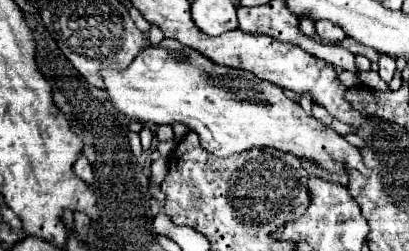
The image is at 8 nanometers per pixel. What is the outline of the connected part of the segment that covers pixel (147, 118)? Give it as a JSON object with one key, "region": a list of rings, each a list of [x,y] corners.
{"region":[[[164,39],[158,47],[152,45],[144,49],[126,71],[102,71],[102,79],[110,101],[120,113],[156,125],[180,121],[190,131],[198,133],[202,149],[216,157],[230,157],[232,153],[252,147],[272,147],[308,159],[330,173],[358,169],[362,175],[370,175],[360,149],[322,121],[306,115],[284,89],[248,71],[218,67],[180,41]]]}

